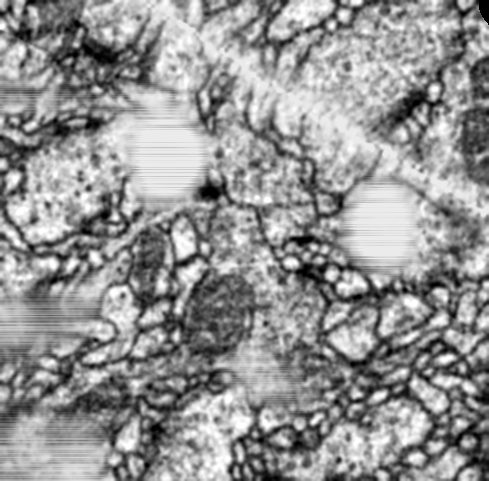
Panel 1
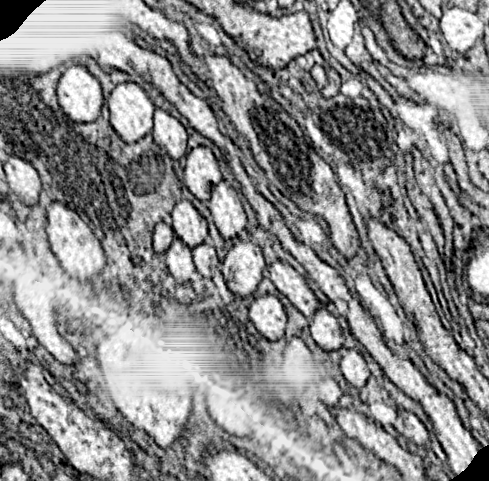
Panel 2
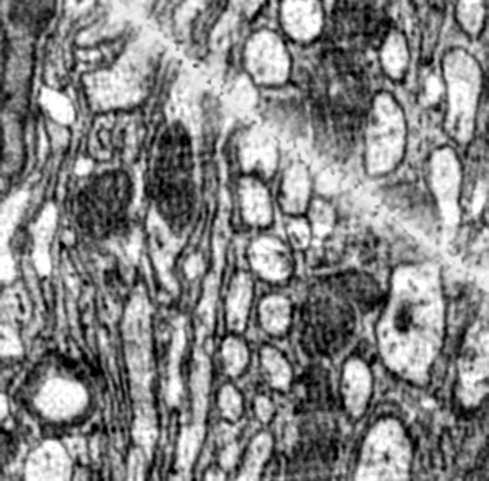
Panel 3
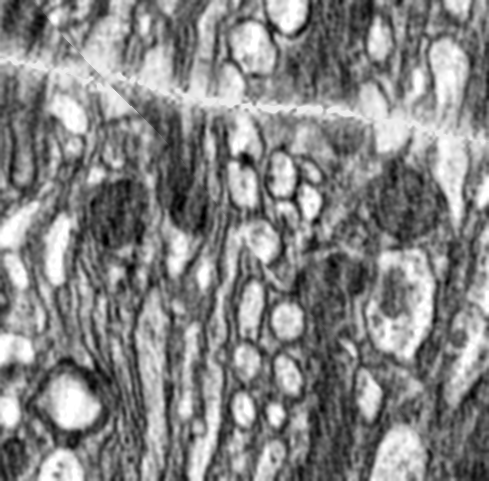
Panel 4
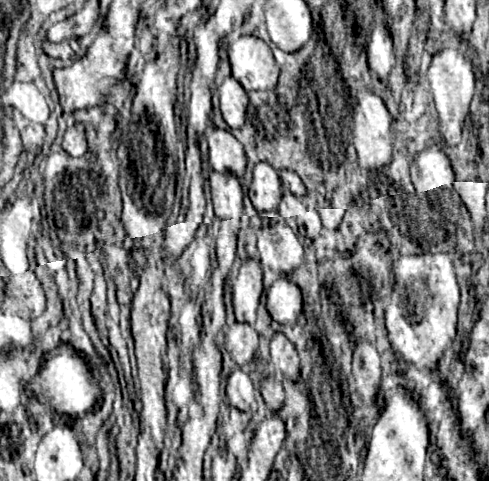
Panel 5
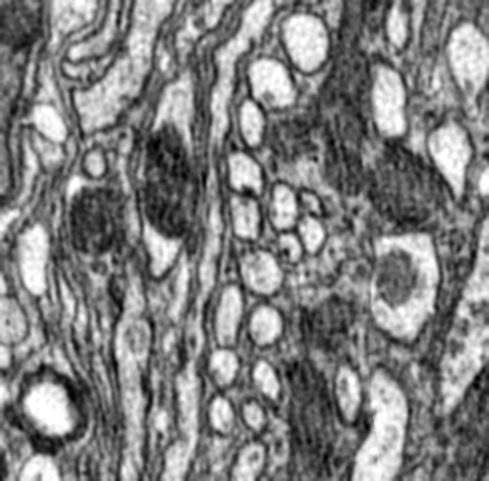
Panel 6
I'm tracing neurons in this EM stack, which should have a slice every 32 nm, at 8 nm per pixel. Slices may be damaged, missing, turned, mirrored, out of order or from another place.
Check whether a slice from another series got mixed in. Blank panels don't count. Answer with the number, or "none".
1

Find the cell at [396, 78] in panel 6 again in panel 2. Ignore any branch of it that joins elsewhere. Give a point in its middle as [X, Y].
[73, 243]

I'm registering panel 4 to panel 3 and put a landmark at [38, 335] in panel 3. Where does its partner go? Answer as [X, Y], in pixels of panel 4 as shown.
[51, 345]

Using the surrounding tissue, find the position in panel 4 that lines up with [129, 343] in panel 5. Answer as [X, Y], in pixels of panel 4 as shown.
[131, 360]

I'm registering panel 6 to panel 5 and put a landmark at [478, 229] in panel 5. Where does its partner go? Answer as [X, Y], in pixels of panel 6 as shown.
[458, 208]

